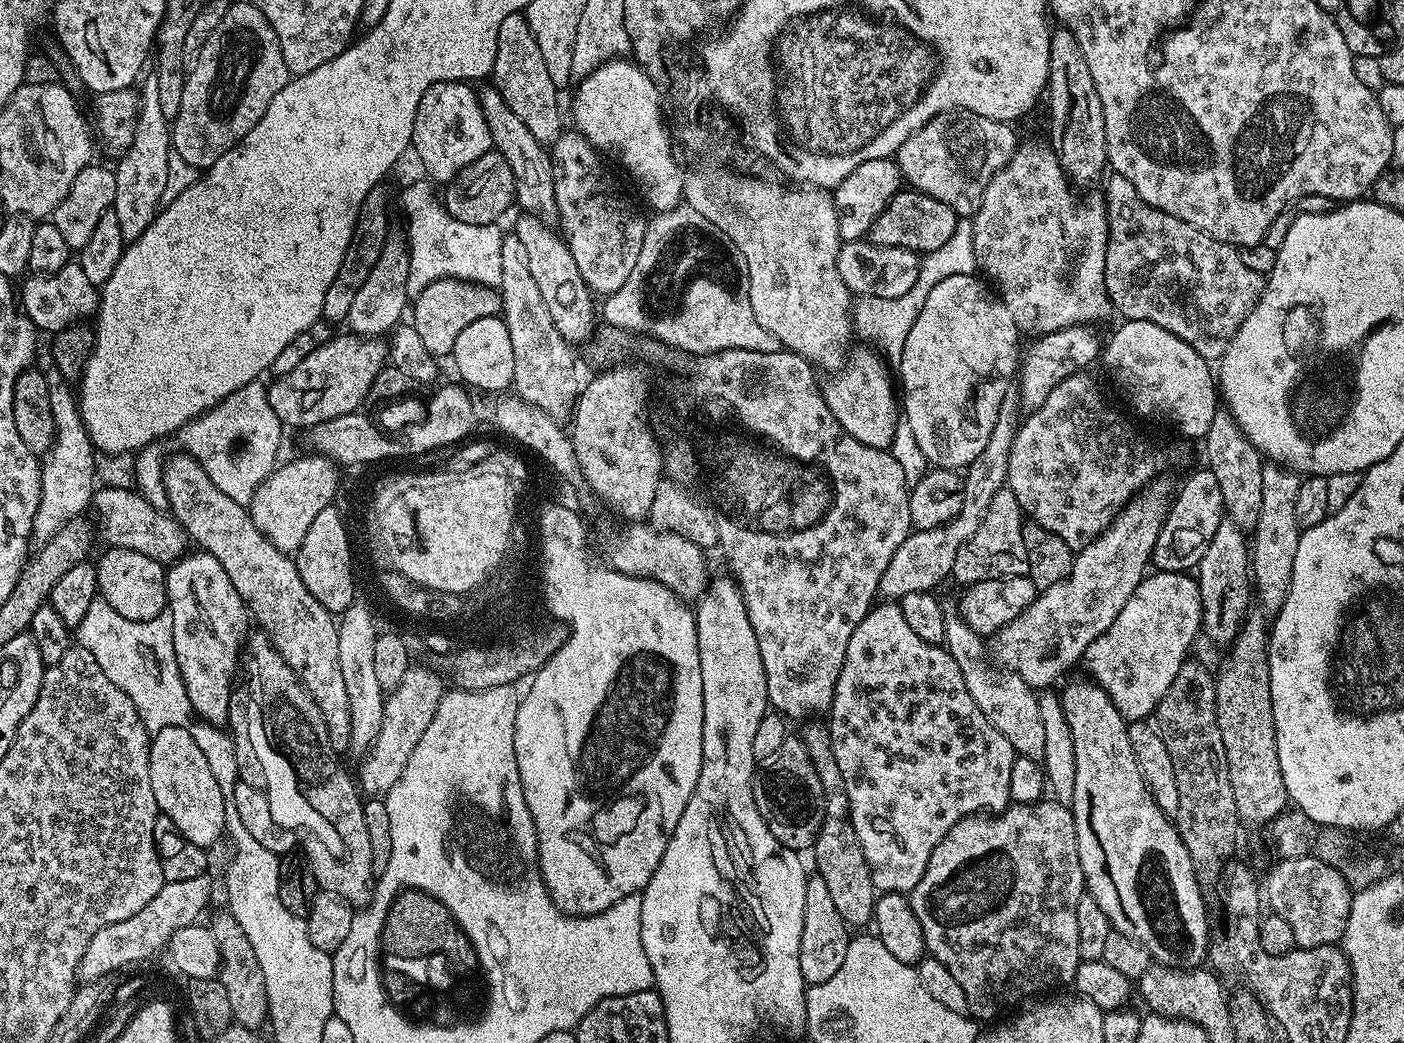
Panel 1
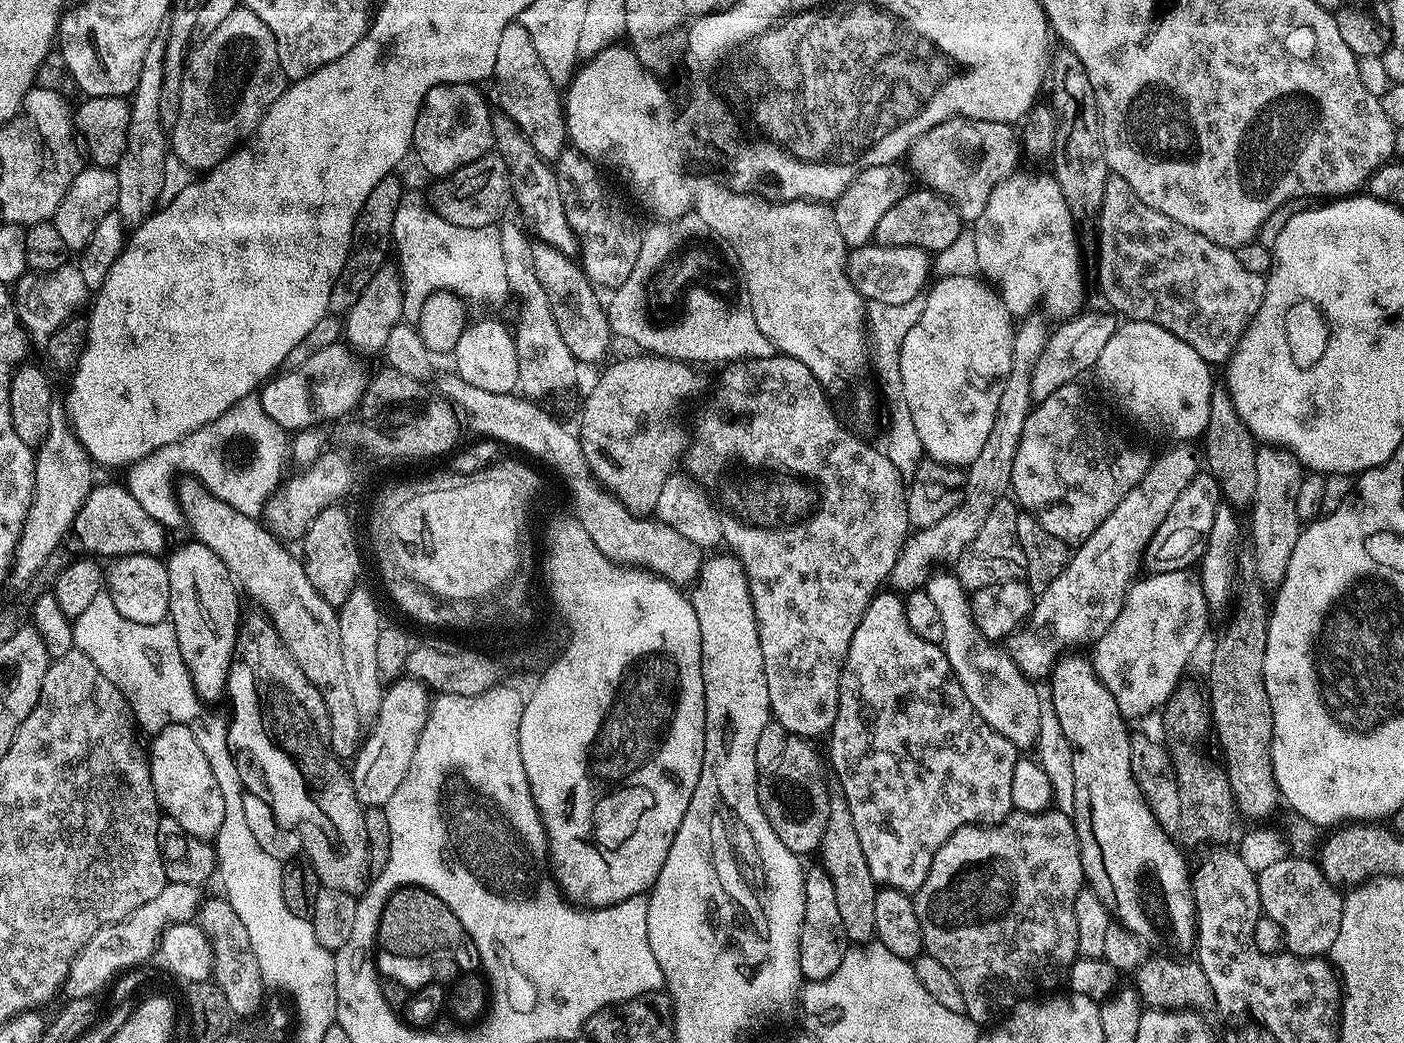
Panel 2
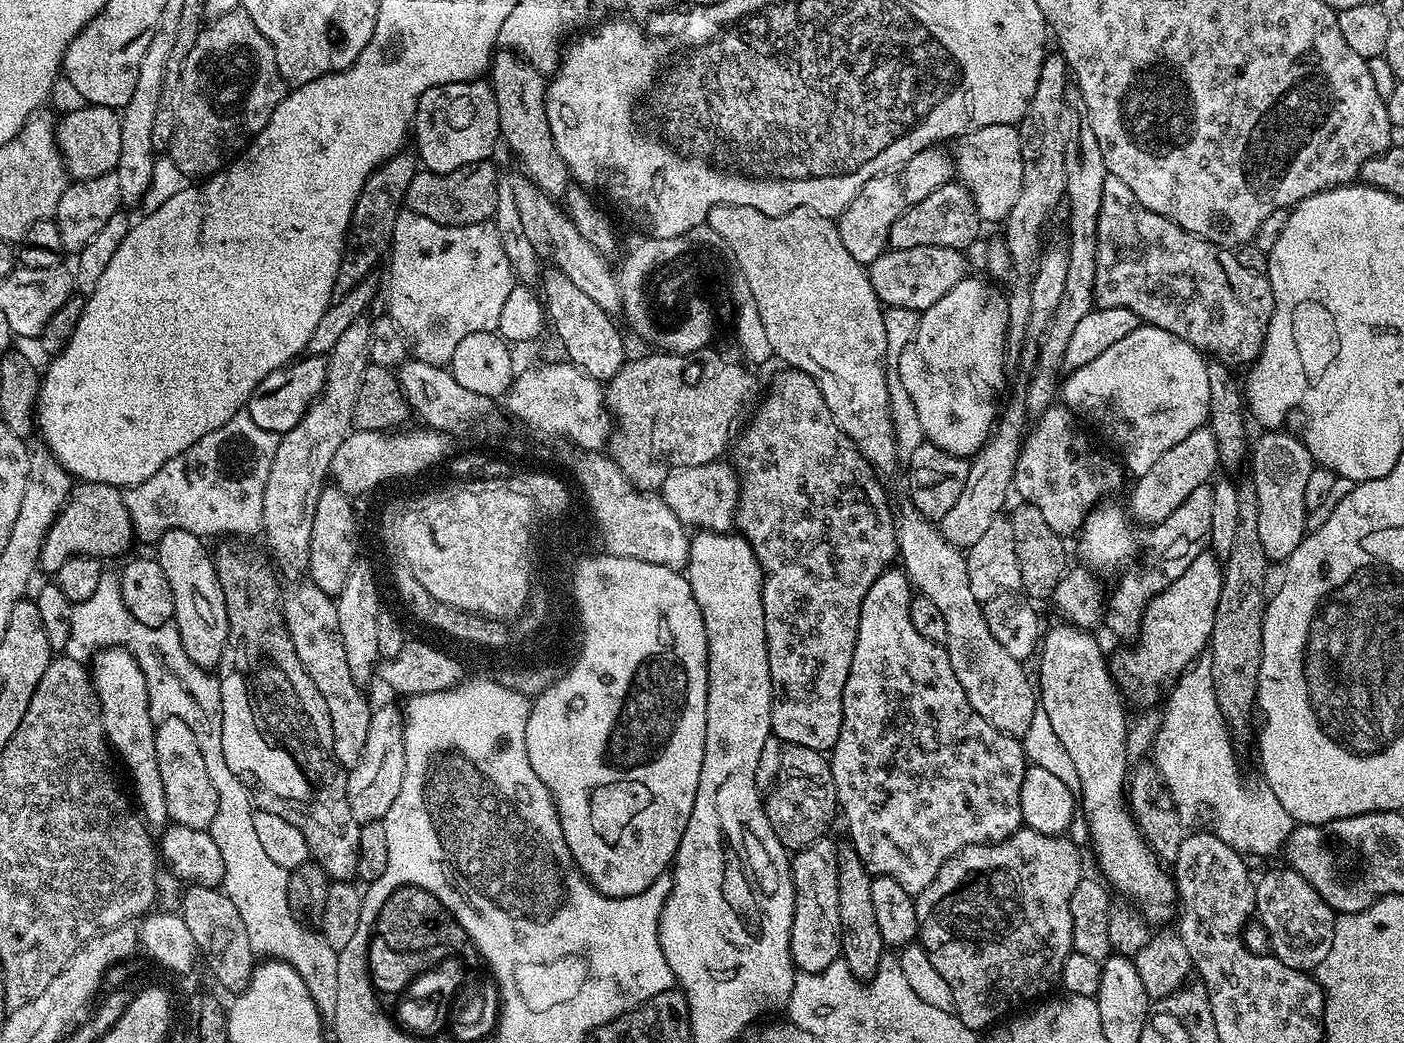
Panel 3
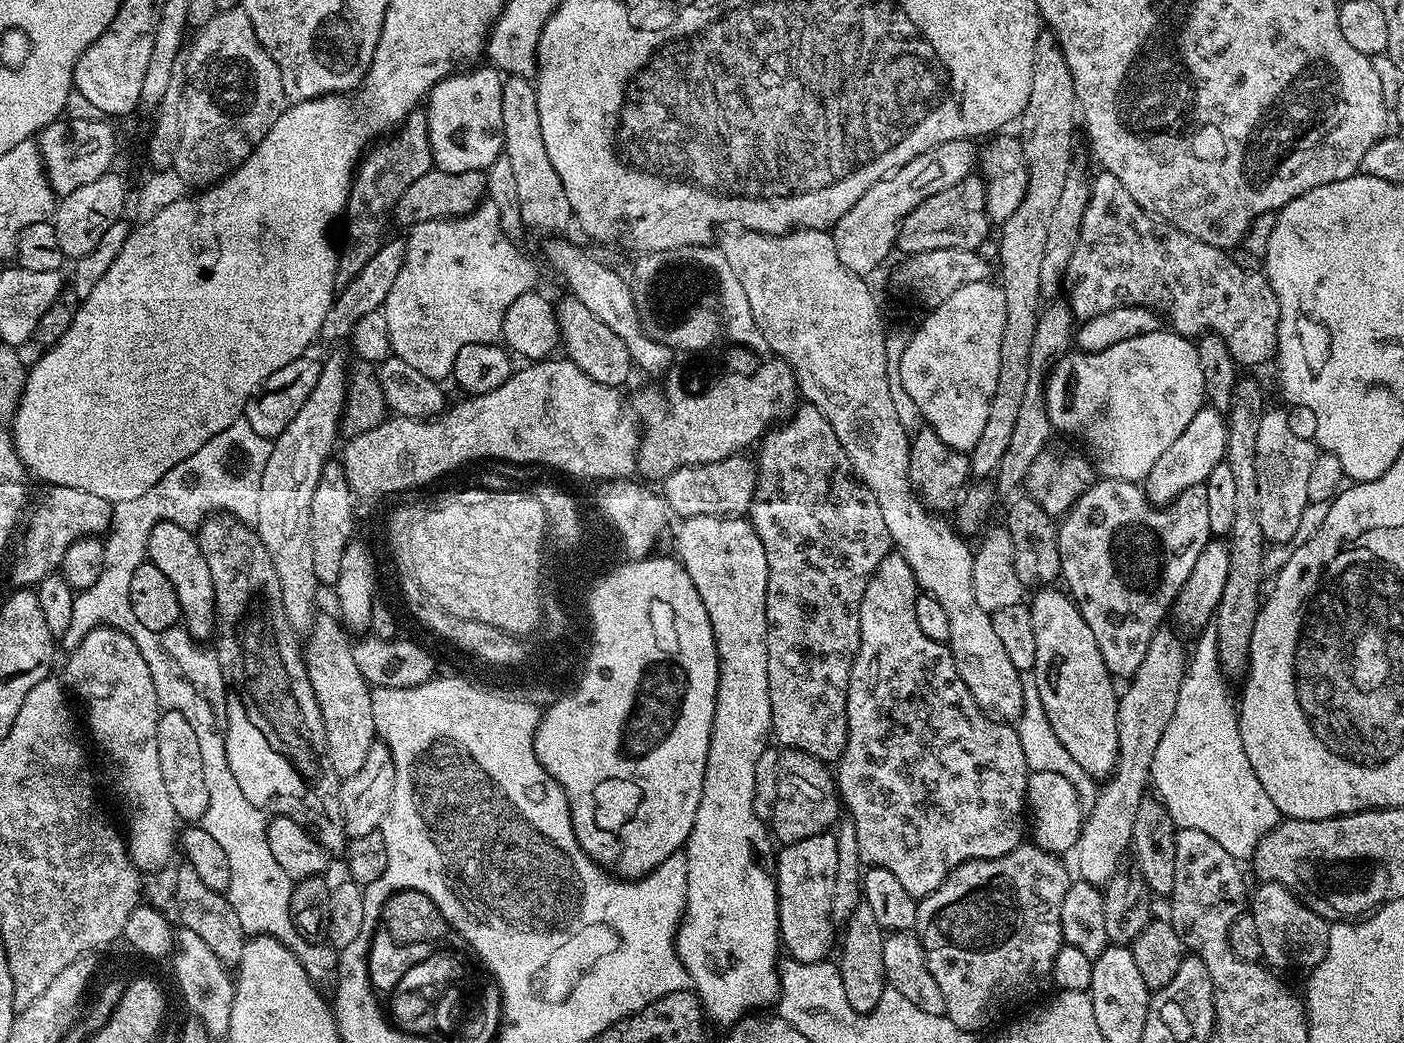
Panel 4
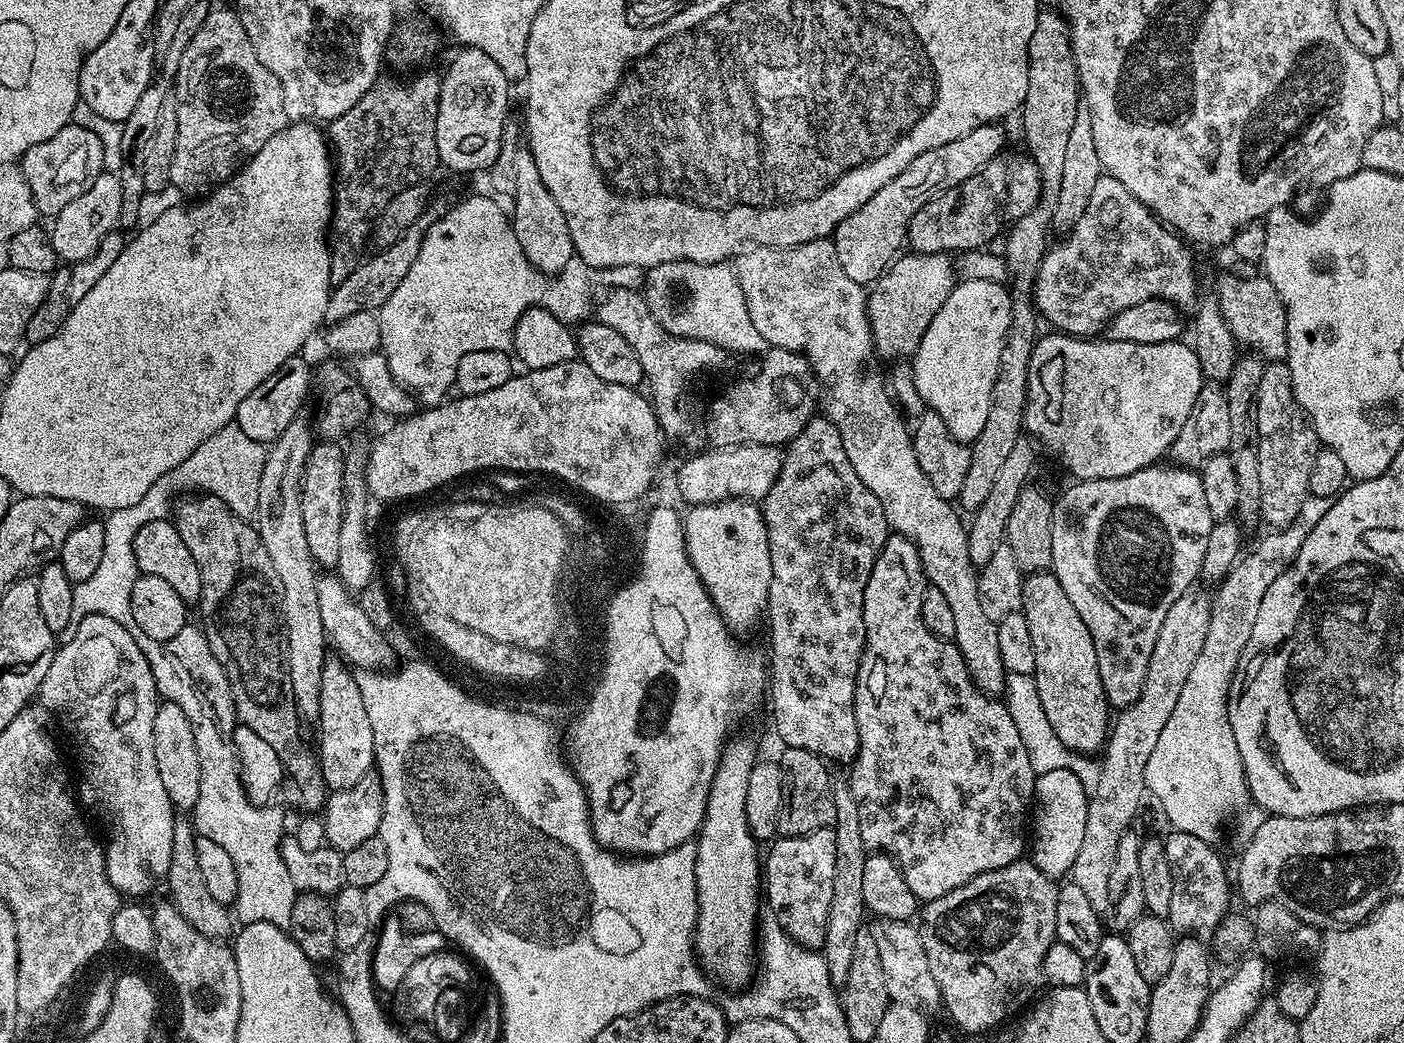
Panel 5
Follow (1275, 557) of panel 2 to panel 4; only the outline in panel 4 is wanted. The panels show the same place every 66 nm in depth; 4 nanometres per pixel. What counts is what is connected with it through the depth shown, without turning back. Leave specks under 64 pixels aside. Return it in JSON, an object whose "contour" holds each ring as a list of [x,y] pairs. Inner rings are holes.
{"contour":[[[1269,407],[1260,415],[1256,447],[1258,522],[1262,522],[1262,534],[1269,545],[1291,545],[1294,534],[1298,534],[1302,510],[1306,510],[1308,505],[1306,489],[1310,469],[1314,467],[1314,458],[1318,454],[1317,445],[1309,437],[1308,440],[1292,429],[1282,409]]]}

